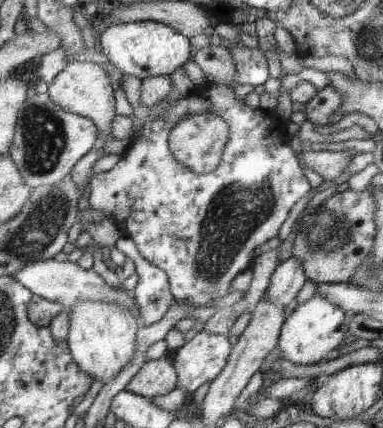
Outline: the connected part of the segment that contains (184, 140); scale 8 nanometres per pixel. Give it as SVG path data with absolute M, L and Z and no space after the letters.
M204 112L190 114L170 131L169 145L178 162L198 174L213 173L221 164L225 145L229 141L229 122L218 114Z

